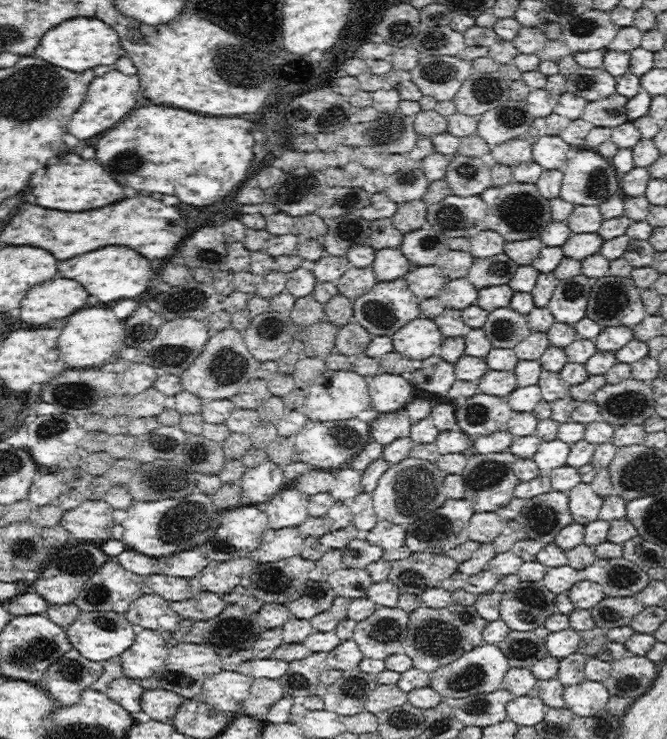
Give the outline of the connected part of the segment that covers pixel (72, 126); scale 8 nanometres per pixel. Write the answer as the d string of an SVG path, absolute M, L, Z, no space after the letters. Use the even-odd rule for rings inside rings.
M110 70L104 76L95 76L89 84L86 100L73 114L68 124L68 132L74 134L80 140L92 138L100 134L102 130L112 128L116 122L122 120L134 106L136 106L136 94L138 94L138 76L126 76L118 70Z

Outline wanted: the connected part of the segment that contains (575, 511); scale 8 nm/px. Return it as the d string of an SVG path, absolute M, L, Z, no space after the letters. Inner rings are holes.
M580 481L569 490L569 509L574 522L587 525L599 519L603 497L598 496L591 484Z

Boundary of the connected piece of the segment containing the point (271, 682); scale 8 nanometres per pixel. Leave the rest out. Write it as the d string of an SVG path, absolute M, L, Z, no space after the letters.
M260 677L252 682L252 692L249 695L243 707L246 715L264 721L269 707L283 697L283 686L279 679Z

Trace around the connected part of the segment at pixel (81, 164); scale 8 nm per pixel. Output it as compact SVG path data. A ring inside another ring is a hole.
M66 154L64 158L58 160L58 164L48 166L40 186L34 188L34 196L38 198L40 206L56 208L56 210L68 210L68 212L102 208L102 206L114 204L116 200L126 198L124 188L102 168L100 162L84 160L78 154Z

